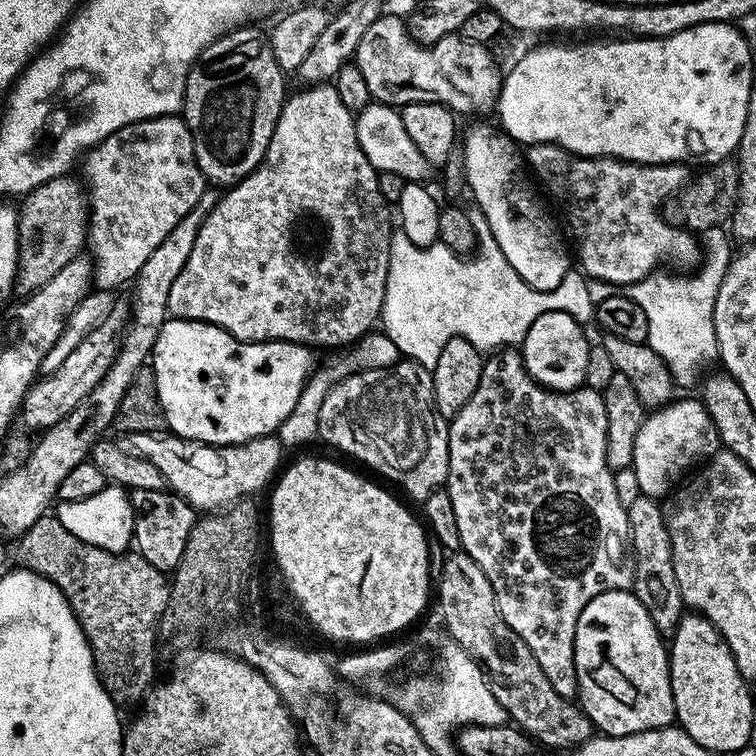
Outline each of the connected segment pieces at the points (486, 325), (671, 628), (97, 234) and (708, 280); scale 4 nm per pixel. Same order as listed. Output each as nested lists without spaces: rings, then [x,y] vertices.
[[[477,208],[469,211],[473,228],[476,230],[477,248],[470,257],[455,253],[442,243],[430,247],[414,246],[404,231],[395,229],[391,236],[390,258],[387,260],[386,291],[383,295],[379,325],[390,342],[397,346],[401,357],[419,362],[424,369],[436,368],[442,348],[452,337],[460,336],[470,342],[482,354],[490,354],[506,347],[523,343],[530,326],[544,313],[564,311],[582,326],[595,315],[595,301],[590,298],[587,277],[581,271],[570,268],[565,278],[552,291],[534,290],[506,260],[501,247],[494,241],[485,216]]]
[[[642,495],[634,498],[634,502],[630,502],[626,507],[630,529],[630,547],[634,561],[634,579],[631,591],[642,602],[642,606],[646,606],[646,614],[650,614],[660,635],[671,638],[676,632],[681,616],[685,615],[686,605],[680,593],[678,578],[674,574],[672,543],[664,521],[664,508],[657,497]]]
[[[176,114],[156,116],[152,120],[139,120],[136,124],[127,124],[126,127],[118,129],[114,134],[106,137],[102,143],[87,149],[82,156],[83,164],[84,176],[82,175],[82,180],[86,185],[86,244],[90,249],[90,259],[93,263],[92,278],[97,289],[119,290],[118,288],[122,287],[127,280],[129,282],[135,281],[147,269],[154,250],[158,250],[158,246],[162,246],[166,234],[170,234],[170,230],[174,230],[174,226],[178,226],[180,219],[191,210],[194,202],[198,202],[198,198],[204,193],[206,181],[200,172],[200,167],[196,165],[192,132],[187,128],[187,123],[183,118]]]
[[[723,227],[710,228],[702,236],[702,267],[699,270],[693,271],[691,274],[676,274],[680,276],[671,276],[670,273],[664,272],[668,270],[657,270],[652,275],[642,278],[638,283],[627,285],[627,296],[634,302],[638,302],[638,306],[642,306],[642,310],[646,310],[647,344],[659,354],[662,362],[666,362],[673,381],[677,385],[692,383],[695,385],[701,379],[705,369],[717,363],[720,351],[714,330],[714,302],[718,298],[718,286],[722,286],[722,278],[726,274],[733,255],[734,244],[729,233]]]

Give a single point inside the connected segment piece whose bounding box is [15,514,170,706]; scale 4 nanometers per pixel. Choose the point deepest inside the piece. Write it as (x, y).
(119, 599)

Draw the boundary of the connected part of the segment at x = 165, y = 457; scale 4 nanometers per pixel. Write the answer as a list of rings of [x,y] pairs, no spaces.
[[[133,432],[126,444],[137,456],[154,462],[162,470],[165,485],[187,504],[204,514],[212,514],[233,502],[255,497],[255,492],[267,489],[281,471],[280,459],[286,449],[275,435],[259,436],[241,444],[200,444],[184,440],[175,434]]]

